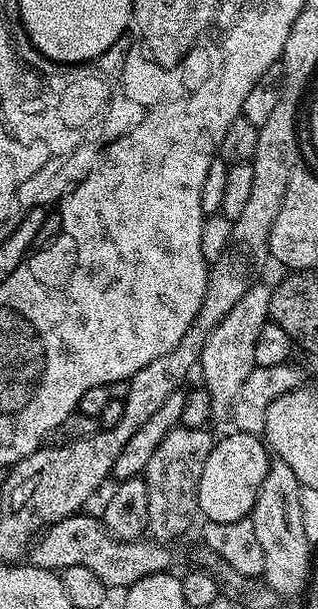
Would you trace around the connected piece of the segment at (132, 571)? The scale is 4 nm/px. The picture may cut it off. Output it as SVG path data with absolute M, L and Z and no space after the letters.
M75 515L57 521L35 540L28 553L29 564L61 571L68 567L88 567L108 587L128 587L153 573L165 573L170 566L169 544L153 539L118 541L97 516Z

